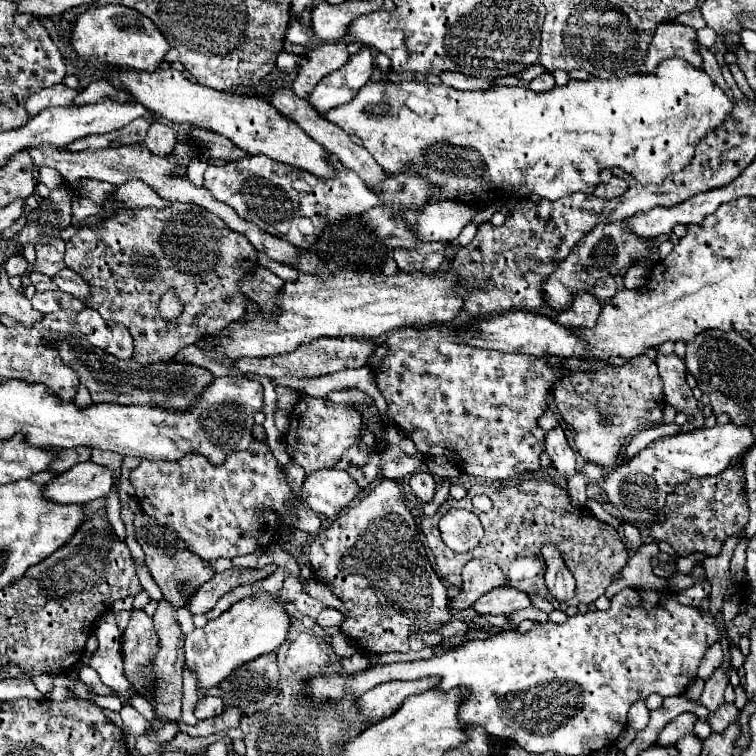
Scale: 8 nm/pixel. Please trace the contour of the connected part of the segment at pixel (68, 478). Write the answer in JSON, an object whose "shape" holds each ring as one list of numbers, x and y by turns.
{"shape":[[87,460,47,482,43,486,43,496,59,504,87,504,95,498,107,496,111,486,111,470]]}

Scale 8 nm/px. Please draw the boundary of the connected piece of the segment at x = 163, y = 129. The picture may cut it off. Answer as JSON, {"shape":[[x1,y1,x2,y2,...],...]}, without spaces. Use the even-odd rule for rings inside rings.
{"shape":[[153,122,149,132,147,132,147,138,145,138,145,146,151,150,151,154,157,154,157,156,165,156,167,152,173,150,173,144,175,144,175,132,171,126,163,124,163,122]]}

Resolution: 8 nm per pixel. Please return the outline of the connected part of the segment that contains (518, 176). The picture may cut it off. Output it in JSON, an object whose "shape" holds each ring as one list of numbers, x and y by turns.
{"shape":[[669,58,669,60,663,60,653,74,635,74,635,76,611,78,611,80,603,80,603,78,571,80,569,84,555,86,549,92,533,92,531,88,525,88,525,86,493,86,493,88,487,88,487,90,475,90,475,92,467,90,467,92,463,92,463,90,455,90,455,88,445,86,445,84,435,86,435,84,417,82,417,80,401,82,401,84,369,82,361,88,361,92,357,92,357,96,349,104,333,108,329,114,325,114,325,118,329,122,337,124,339,128,343,128,347,134,359,136,363,146,373,154,377,164,387,174,405,172,405,168,413,168,415,172,421,172,421,176,425,176,425,180,429,180,429,186,431,186,431,192,433,192,433,202,441,202,441,198,443,200,465,200,467,204,473,204,473,208,475,208,475,206,487,202,487,196,501,196,501,192,511,194,511,196,537,194,537,196,541,196,545,200,551,200,551,202,559,200,563,196,569,196,573,192,593,194,593,190,597,186,597,174,605,168,615,168,615,166,629,172,641,184,661,184,661,180,665,180,669,174,679,172,681,168,685,168,689,164,699,140,707,132,721,126,731,116,733,106,735,106,735,102,721,88,717,88,717,84,713,84,713,80,701,68,697,70,681,58]]}

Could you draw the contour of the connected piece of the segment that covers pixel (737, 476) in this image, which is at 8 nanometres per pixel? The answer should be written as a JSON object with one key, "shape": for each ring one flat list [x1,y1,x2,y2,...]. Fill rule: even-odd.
{"shape":[[733,466,727,472,721,472,719,476,705,476,701,478,692,478,685,484,679,484,665,502,665,508,657,512,655,522,649,526,649,536,655,542,667,542,673,546,673,550,679,556,689,556,695,552,703,552,707,556,717,556,721,552,723,542,743,530,749,522,749,506,747,506,747,496,745,496,745,472,741,466]]}

